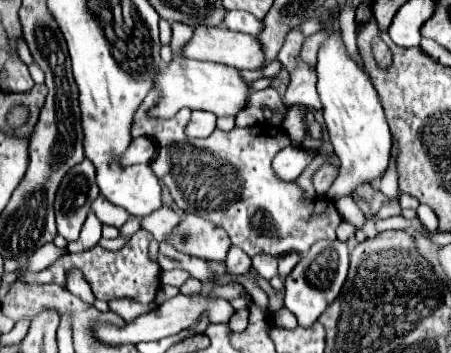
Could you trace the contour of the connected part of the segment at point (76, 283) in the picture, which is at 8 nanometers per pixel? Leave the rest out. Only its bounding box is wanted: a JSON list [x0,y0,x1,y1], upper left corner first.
[66,271,96,305]

